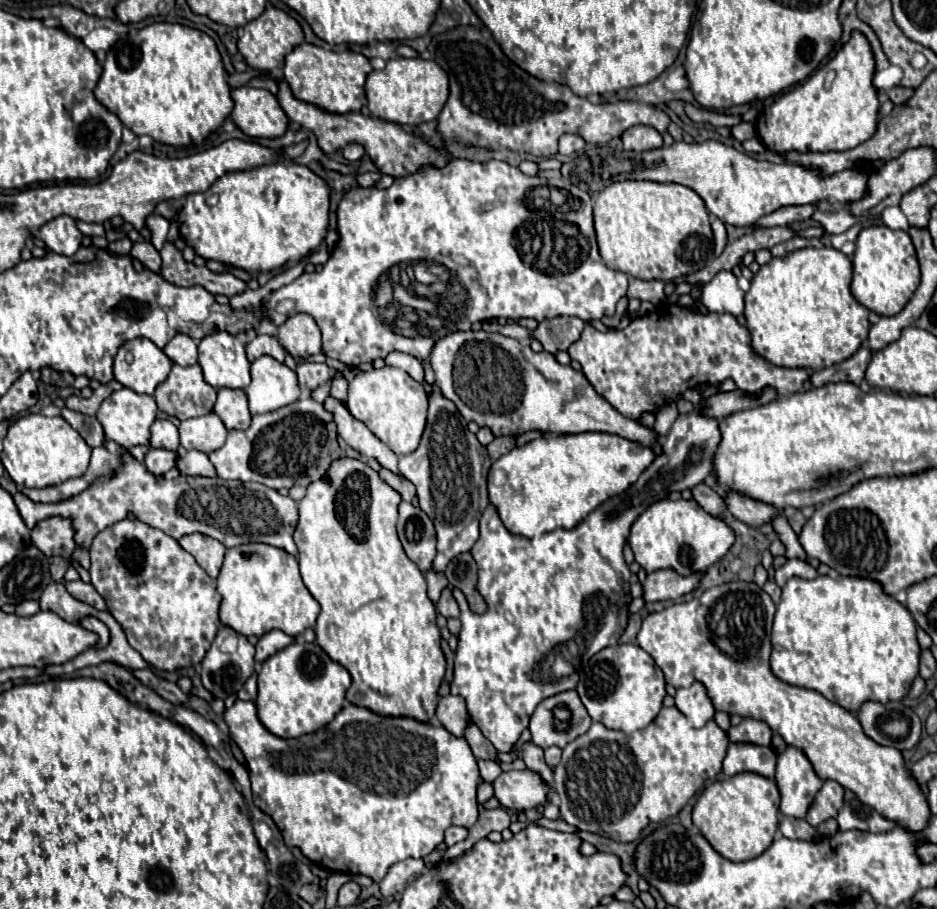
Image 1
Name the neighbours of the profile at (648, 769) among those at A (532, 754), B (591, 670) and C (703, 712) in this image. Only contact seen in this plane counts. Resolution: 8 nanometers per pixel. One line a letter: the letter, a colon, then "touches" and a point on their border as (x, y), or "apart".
A: touches (552, 776)
B: touches (628, 732)
C: touches (689, 721)

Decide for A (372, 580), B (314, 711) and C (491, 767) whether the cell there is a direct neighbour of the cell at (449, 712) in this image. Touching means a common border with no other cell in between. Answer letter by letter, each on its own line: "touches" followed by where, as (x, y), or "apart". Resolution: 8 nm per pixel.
A: touches (435, 709)
B: apart
C: apart

